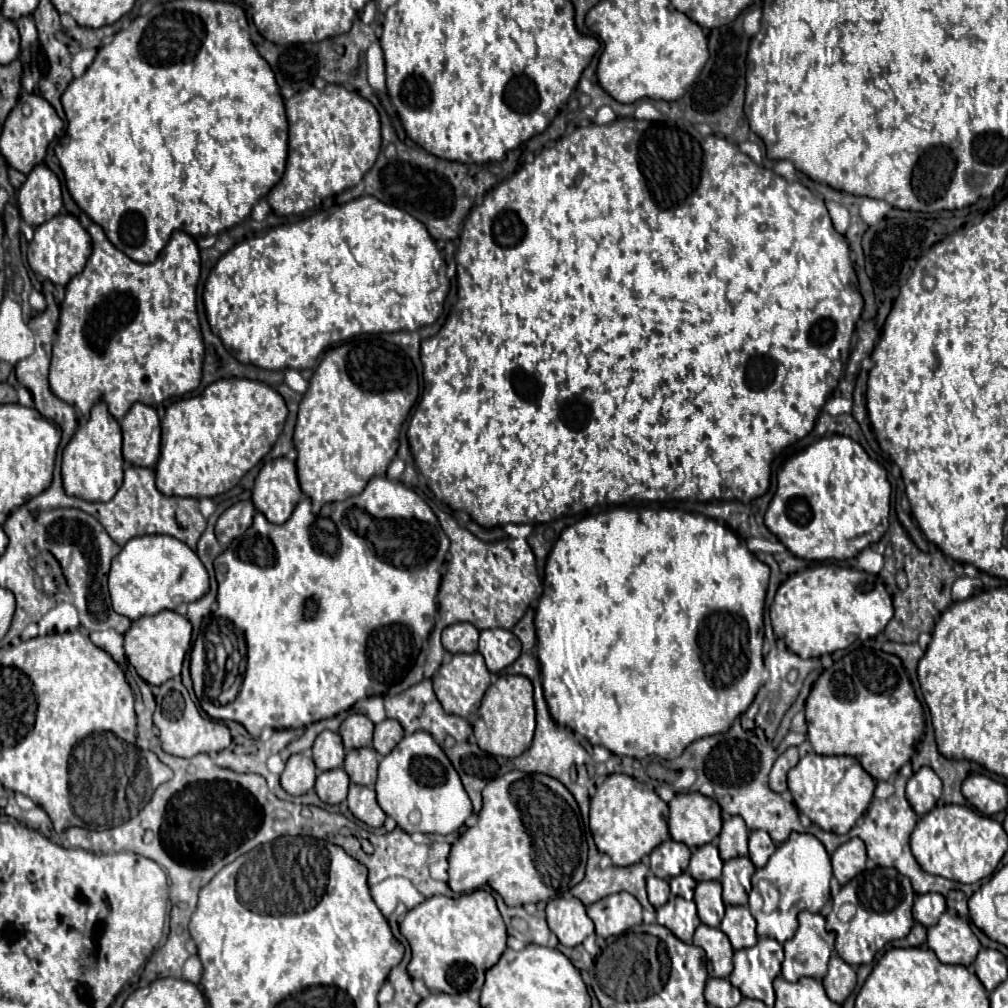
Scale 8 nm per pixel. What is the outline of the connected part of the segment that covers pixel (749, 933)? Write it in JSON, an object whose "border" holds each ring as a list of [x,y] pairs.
{"border":[[[727,906],[721,922],[721,930],[729,936],[733,950],[755,946],[755,918],[751,916],[747,906]]]}

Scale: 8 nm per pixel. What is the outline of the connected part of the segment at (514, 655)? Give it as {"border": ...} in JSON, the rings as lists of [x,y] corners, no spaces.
{"border":[[[503,628],[483,630],[479,636],[479,652],[485,658],[489,672],[497,674],[519,658],[521,642],[511,630]]]}

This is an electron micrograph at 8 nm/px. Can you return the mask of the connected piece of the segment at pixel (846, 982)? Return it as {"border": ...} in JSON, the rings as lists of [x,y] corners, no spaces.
{"border":[[[833,954],[829,962],[829,972],[823,978],[823,986],[825,986],[827,996],[833,1002],[843,1004],[845,998],[855,988],[855,970],[845,960],[841,960],[837,954]]]}

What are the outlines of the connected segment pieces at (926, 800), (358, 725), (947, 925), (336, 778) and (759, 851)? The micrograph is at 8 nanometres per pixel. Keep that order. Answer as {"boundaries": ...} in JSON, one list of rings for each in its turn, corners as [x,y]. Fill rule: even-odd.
{"boundaries":[[[[923,766],[909,778],[907,800],[919,816],[927,814],[937,804],[939,796],[941,796],[941,780],[929,766]]],[[[349,714],[345,718],[345,722],[341,724],[339,734],[343,738],[345,750],[371,746],[371,740],[373,740],[373,722],[367,716],[363,716],[363,714]]],[[[945,912],[935,926],[927,930],[927,944],[943,964],[969,966],[981,948],[971,924],[963,918]]],[[[343,768],[317,774],[315,792],[325,804],[341,804],[347,798],[347,788],[349,788],[349,778]]],[[[753,830],[749,834],[749,858],[757,868],[763,868],[773,852],[775,844],[765,830]]]]}

